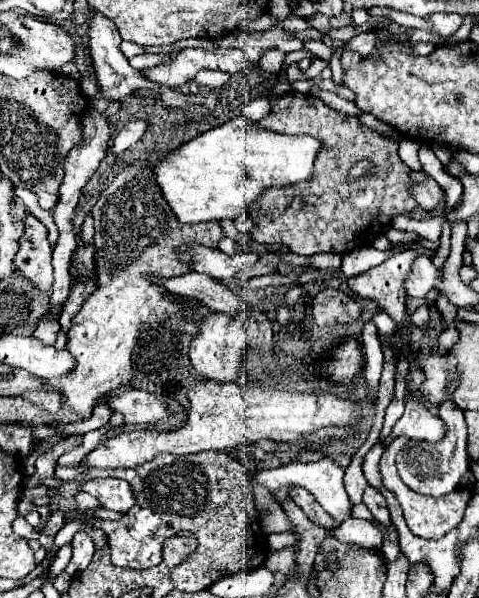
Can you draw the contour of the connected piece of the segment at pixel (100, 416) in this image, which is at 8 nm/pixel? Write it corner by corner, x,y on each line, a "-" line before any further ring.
102,395
96,401
93,407
92,417
87,420
82,420
76,423
67,425
49,425
58,434
73,435
73,434
85,434
89,431
96,430
104,426
112,415
112,410
105,403
106,395

